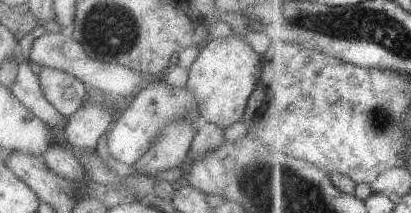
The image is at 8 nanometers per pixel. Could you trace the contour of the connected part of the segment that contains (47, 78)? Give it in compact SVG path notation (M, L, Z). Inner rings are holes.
M42 67L37 75L44 98L66 118L82 106L88 87L67 72Z

